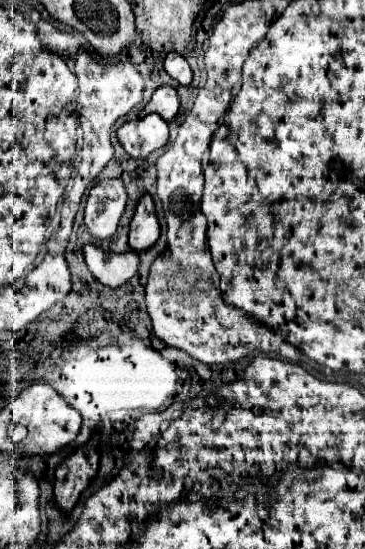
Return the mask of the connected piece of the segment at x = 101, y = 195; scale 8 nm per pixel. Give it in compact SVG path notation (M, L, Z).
M118 178L100 180L90 190L84 210L84 224L88 226L90 234L96 236L98 240L106 240L114 236L120 216L124 214L126 200L128 196L122 180Z

